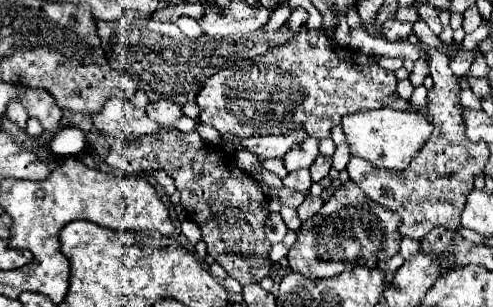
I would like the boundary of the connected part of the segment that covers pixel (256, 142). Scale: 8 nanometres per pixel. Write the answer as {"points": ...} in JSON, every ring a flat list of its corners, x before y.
{"points":[[293,131,291,135,263,135,263,137,249,137,249,139,241,139,241,145,257,155,259,159,281,159,295,143,301,143,307,137,305,131]]}

